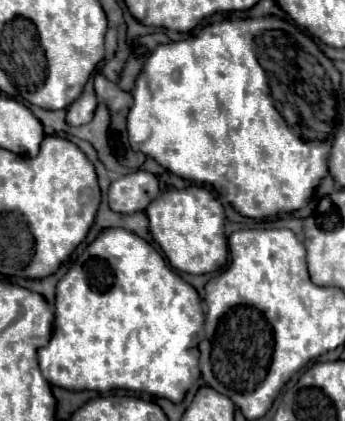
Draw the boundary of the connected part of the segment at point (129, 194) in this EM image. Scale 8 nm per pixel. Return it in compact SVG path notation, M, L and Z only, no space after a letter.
M138 169L116 181L108 189L108 205L118 213L144 211L146 205L158 195L158 179L154 173Z

